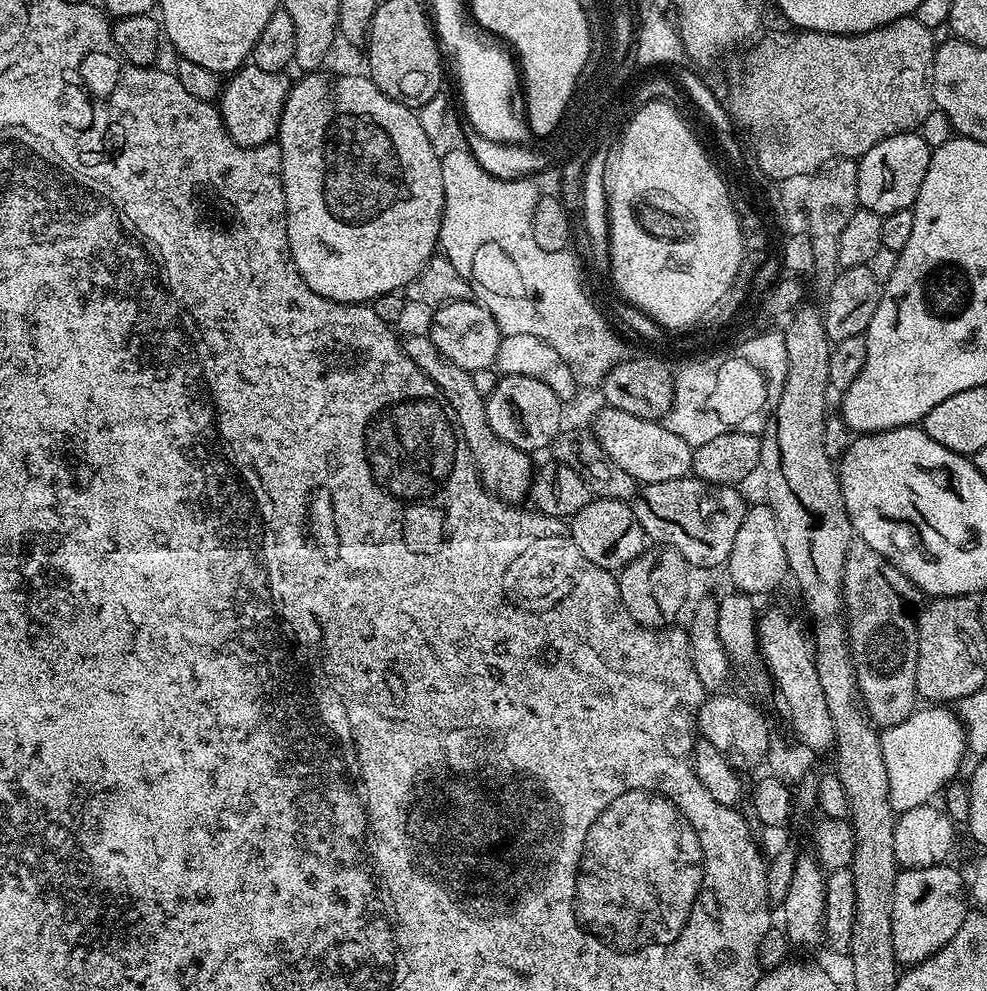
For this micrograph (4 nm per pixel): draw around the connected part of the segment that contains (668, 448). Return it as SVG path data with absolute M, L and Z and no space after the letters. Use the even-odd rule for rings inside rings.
M601 407L592 433L622 470L640 484L677 480L691 473L693 449L678 434L659 421L640 419L624 410Z

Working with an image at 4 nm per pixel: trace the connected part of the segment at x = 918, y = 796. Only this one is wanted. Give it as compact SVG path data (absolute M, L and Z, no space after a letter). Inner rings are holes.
M920 706L902 722L880 732L882 762L886 762L886 778L890 778L890 802L896 813L914 810L914 806L929 803L936 791L937 795L941 789L957 779L956 771L964 756L966 757L966 741L959 715L950 709L948 706Z

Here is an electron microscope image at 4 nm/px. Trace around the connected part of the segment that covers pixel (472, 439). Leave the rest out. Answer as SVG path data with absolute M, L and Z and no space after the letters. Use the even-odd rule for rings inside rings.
M427 334L403 337L402 347L406 358L410 358L410 362L414 362L414 366L418 366L418 370L422 370L422 374L428 376L434 386L440 388L446 402L450 402L456 415L456 425L464 434L464 441L472 452L472 461L476 464L476 471L479 472L484 487L493 496L499 496L501 500L506 500L513 506L519 505L523 501L520 499L529 495L532 486L533 457L510 446L510 442L502 442L502 438L498 438L498 434L490 430L484 405L486 397L480 393L478 386L474 386L472 373L462 370L462 366L454 366L454 362L444 357L442 350L434 346L431 336Z

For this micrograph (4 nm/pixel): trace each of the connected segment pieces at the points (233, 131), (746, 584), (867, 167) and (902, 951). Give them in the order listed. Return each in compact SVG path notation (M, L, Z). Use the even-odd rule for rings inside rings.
M251 62L227 77L218 97L218 107L220 118L235 144L243 148L256 148L277 139L284 100L290 87L290 80L286 77L284 72L267 72Z
M760 502L747 509L742 518L742 526L734 537L734 550L726 565L728 576L732 579L731 587L737 592L748 593L753 598L760 598L763 592L772 592L784 576L789 575L786 546L782 546L782 534L774 518L774 510L767 503Z
M916 130L894 134L870 146L870 150L858 160L859 207L876 212L882 218L891 212L911 208L918 198L922 178L926 178L931 157L932 149Z
M947 863L925 868L905 868L897 871L892 899L892 945L897 961L901 965L921 964L930 958L954 934L970 911L970 896L966 891L966 880L956 868Z

